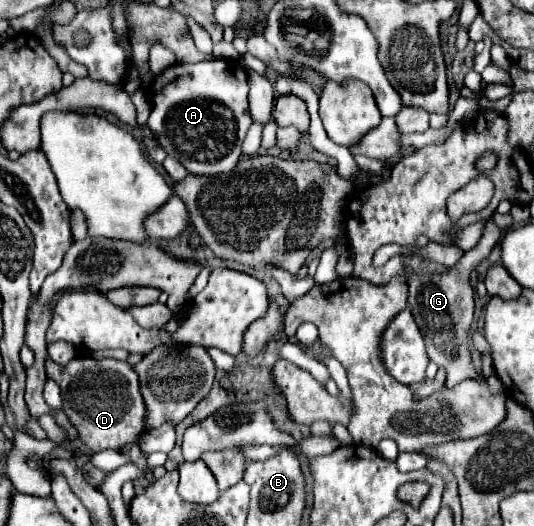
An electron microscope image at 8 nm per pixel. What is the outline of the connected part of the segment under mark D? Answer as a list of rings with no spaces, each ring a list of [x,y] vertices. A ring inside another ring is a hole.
[[[76,358],[68,366],[60,366],[48,360],[46,376],[62,388],[64,412],[92,452],[124,448],[142,436],[146,426],[146,404],[140,392],[138,374],[130,364],[114,358]]]

